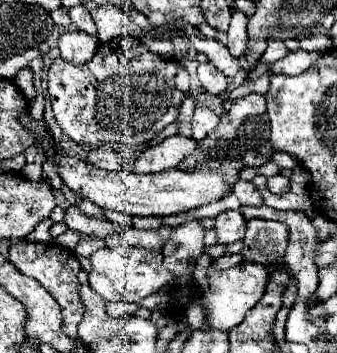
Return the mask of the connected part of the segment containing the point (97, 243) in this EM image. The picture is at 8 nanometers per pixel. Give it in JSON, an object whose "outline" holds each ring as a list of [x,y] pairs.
{"outline":[[[83,238],[77,246],[75,246],[75,252],[79,254],[79,256],[85,256],[85,258],[89,258],[95,250],[99,250],[99,248],[105,248],[105,242],[101,240],[101,238]]]}

